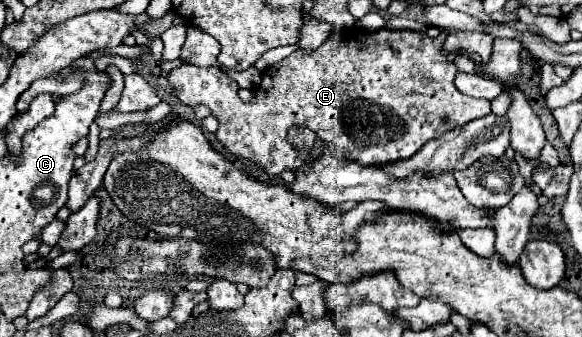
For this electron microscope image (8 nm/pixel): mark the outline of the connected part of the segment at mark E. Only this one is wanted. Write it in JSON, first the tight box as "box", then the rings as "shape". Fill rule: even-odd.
{"box":[167,27,491,175],"shape":[[[387,27],[379,31],[355,31],[343,39],[331,39],[324,42],[313,53],[295,51],[283,61],[275,63],[263,73],[259,87],[255,89],[253,103],[243,103],[237,95],[237,83],[219,71],[219,67],[195,67],[181,65],[167,73],[167,81],[173,87],[173,93],[189,107],[205,105],[219,119],[217,139],[233,153],[237,159],[249,159],[259,163],[271,175],[279,175],[283,169],[299,169],[301,157],[293,151],[293,145],[287,141],[287,129],[293,123],[305,125],[317,133],[319,139],[331,143],[331,155],[347,157],[359,161],[361,165],[377,163],[395,163],[415,155],[427,141],[441,137],[443,133],[463,127],[467,121],[485,117],[491,113],[489,101],[469,97],[455,89],[455,73],[459,71],[449,55],[443,51],[445,33],[431,39],[425,33],[415,31],[389,31]],[[389,117],[397,119],[397,127],[389,125]]]}

